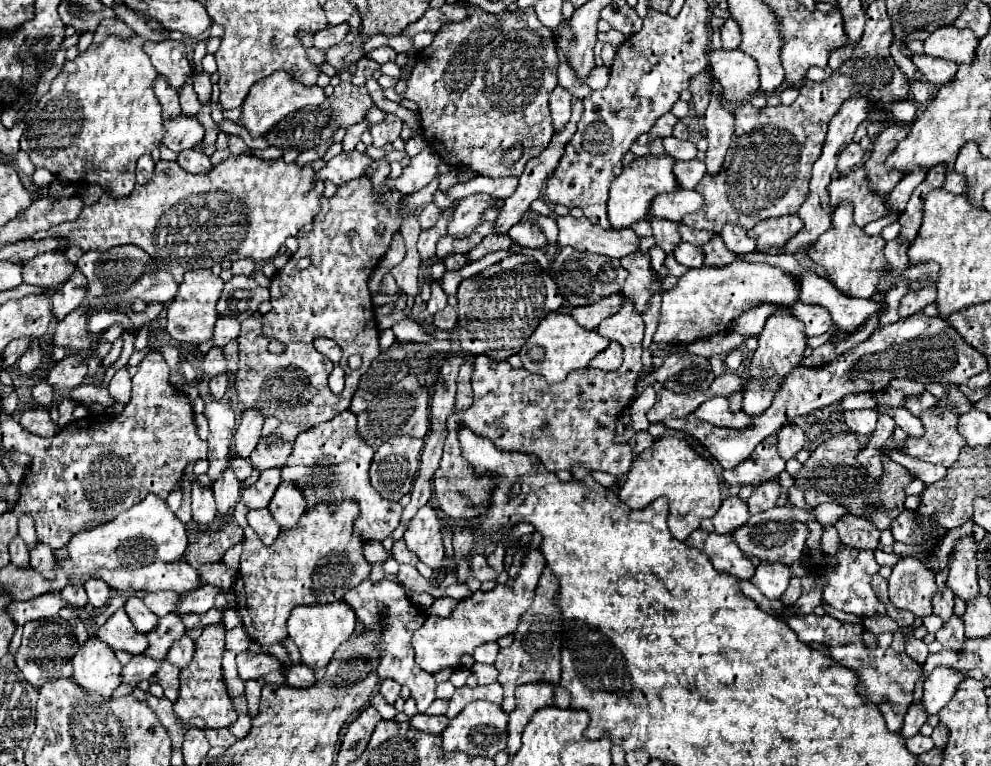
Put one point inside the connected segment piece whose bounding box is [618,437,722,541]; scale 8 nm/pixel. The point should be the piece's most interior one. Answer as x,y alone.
670,468

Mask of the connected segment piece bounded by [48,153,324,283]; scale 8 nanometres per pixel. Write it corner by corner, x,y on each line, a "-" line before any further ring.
230,155
226,161
214,165
208,173
186,173
174,161
158,161
152,179
146,185
136,185
128,197
108,197
104,193
98,203
84,207
78,219
54,225
50,237
66,237
68,247
78,245
82,251
108,251
116,245
138,245
154,255
154,263
166,269
182,283
182,275
190,269
212,267
222,261
238,261
250,257
254,261
268,261
278,255
288,237
312,231
312,219
320,209
324,183
314,179
310,165
298,167
284,163
284,159
258,159
254,155

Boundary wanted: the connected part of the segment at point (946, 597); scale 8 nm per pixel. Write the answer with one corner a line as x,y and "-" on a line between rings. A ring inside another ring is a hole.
948,587
936,591
936,593
934,593
934,599
932,599
932,607
934,607
934,613
936,613
938,617
942,617
944,621
950,619
950,617
954,615
954,613
952,613
954,593
952,593

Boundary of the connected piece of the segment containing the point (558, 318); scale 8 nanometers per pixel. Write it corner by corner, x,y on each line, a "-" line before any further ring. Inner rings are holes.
548,313
536,327
536,331
530,335
530,339
520,349
520,359
524,363
524,369
530,373
542,375
548,383
558,383
568,377
570,371
584,369
588,363
606,347
610,345
610,339
598,335
596,331
586,331
584,327
578,327
574,319
566,313

